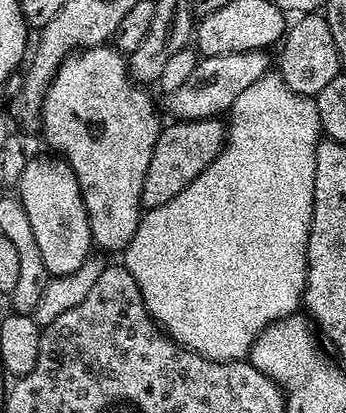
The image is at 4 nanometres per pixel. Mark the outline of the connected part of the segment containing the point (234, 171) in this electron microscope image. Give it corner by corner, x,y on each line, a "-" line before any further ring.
270,71
258,79
258,83
250,83
250,87
246,87
246,91
242,91
232,105
226,121
226,140
218,159
214,159
214,163
210,163
210,167
206,167
206,171
202,171
202,175
198,175
190,187
178,191
170,203
162,203
162,207
154,207
141,216
138,231
134,231
127,249
123,250
122,264
130,271
130,275
134,275
134,283
138,283
138,291
146,303
148,314
176,344
211,361
242,361
247,358
252,344
267,325
301,308
308,278
308,236
314,203
314,155
321,140
322,130
315,100
290,91
279,72

